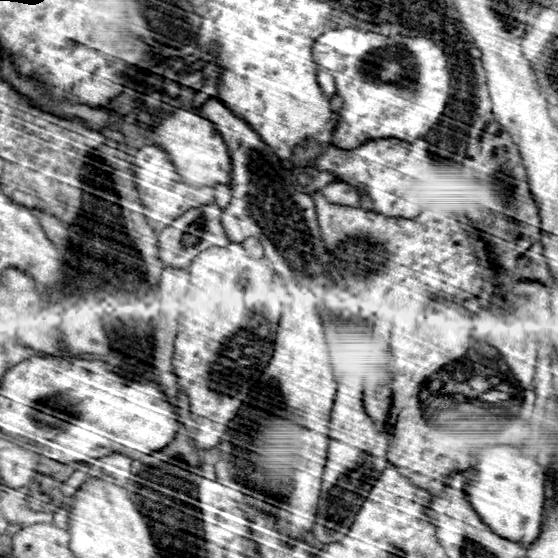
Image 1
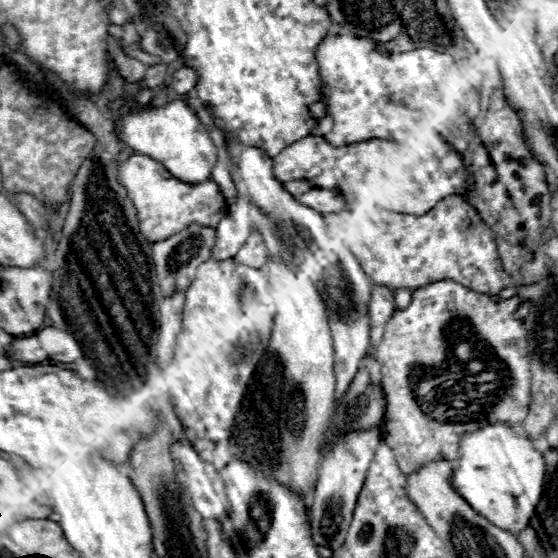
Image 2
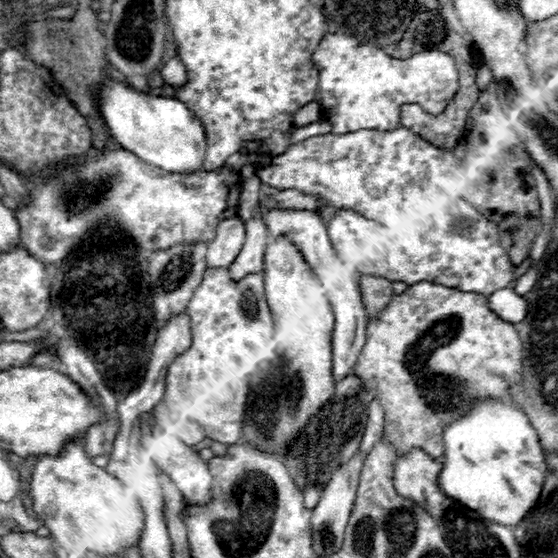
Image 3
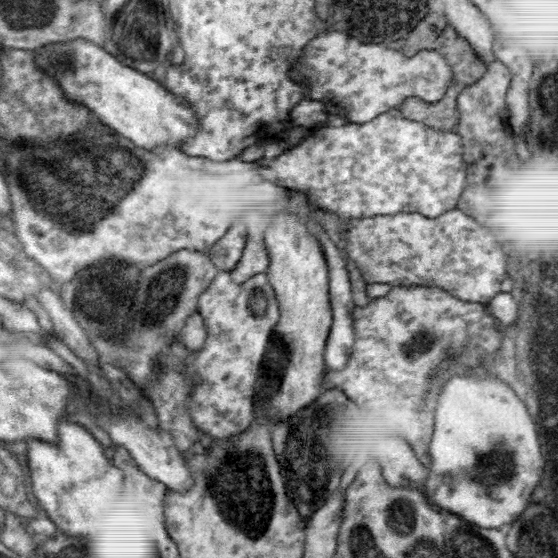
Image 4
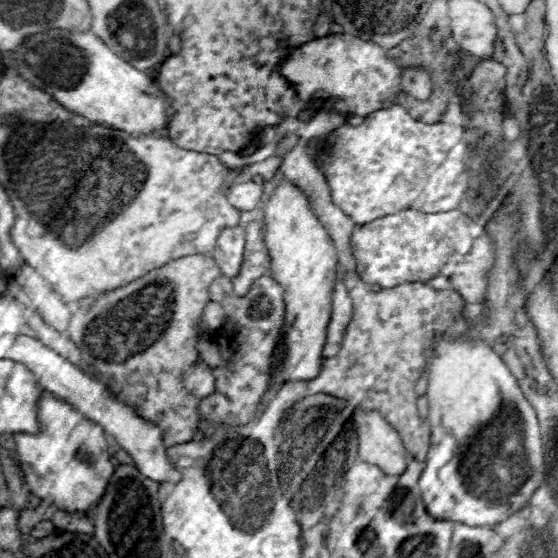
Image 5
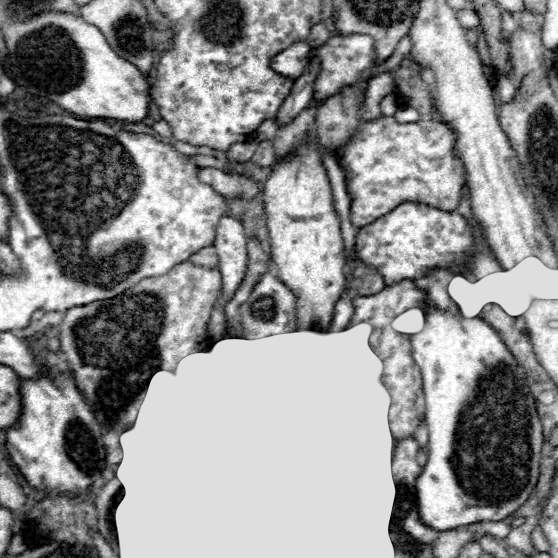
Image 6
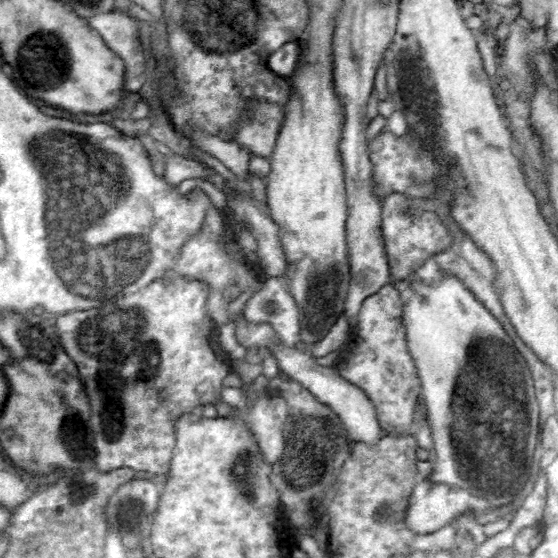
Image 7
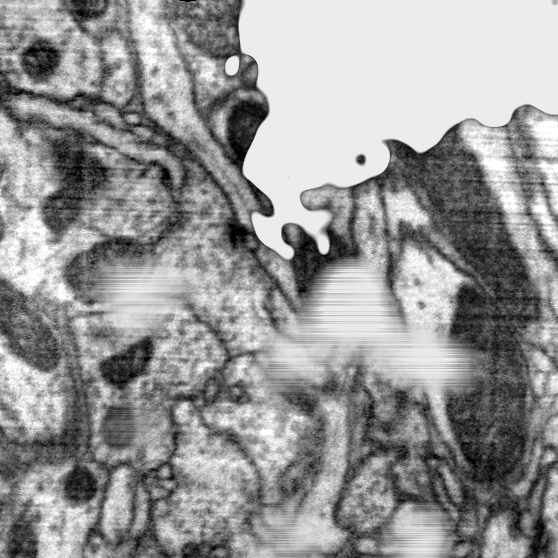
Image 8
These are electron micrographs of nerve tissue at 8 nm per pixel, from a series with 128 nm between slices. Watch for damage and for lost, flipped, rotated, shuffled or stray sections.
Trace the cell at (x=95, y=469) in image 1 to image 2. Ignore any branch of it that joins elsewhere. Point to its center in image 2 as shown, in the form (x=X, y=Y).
(x=116, y=446)

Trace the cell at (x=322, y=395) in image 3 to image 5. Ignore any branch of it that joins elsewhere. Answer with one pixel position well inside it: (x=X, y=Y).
(x=304, y=260)

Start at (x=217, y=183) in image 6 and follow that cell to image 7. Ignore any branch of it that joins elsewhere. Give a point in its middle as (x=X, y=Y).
(x=178, y=168)

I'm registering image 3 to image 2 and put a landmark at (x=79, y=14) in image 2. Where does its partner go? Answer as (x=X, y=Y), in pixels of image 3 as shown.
(x=80, y=13)

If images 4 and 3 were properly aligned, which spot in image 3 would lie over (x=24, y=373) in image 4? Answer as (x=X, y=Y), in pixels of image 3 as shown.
(x=19, y=378)

